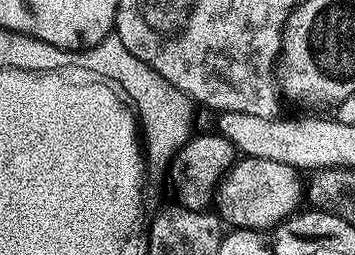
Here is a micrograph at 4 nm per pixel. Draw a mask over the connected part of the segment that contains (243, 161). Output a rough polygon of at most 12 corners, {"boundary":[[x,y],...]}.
{"boundary":[[241,156],[216,187],[233,229],[271,231],[301,208],[286,163]]}

